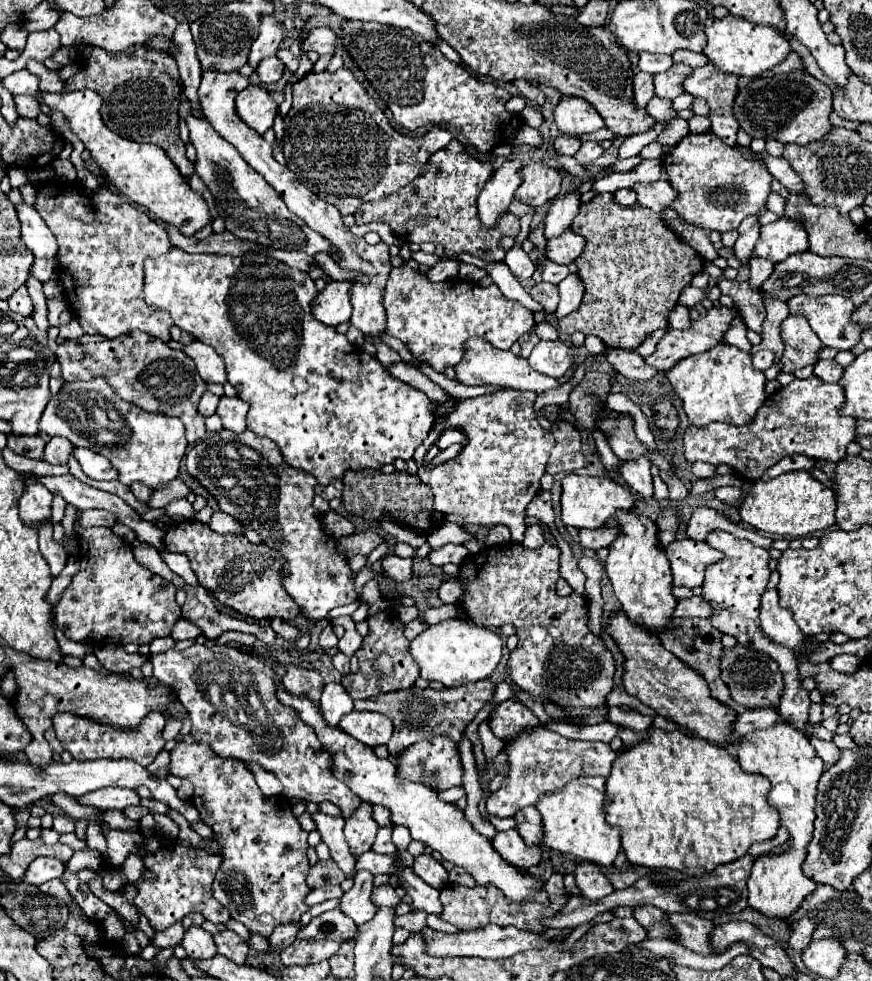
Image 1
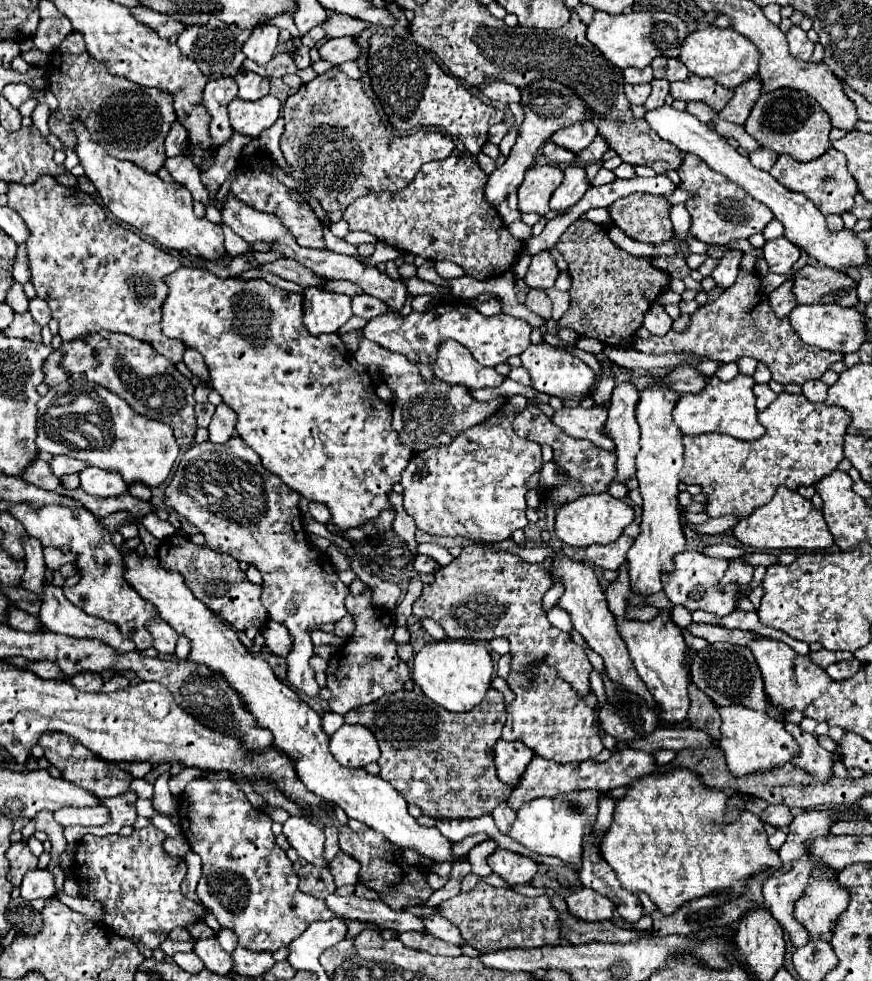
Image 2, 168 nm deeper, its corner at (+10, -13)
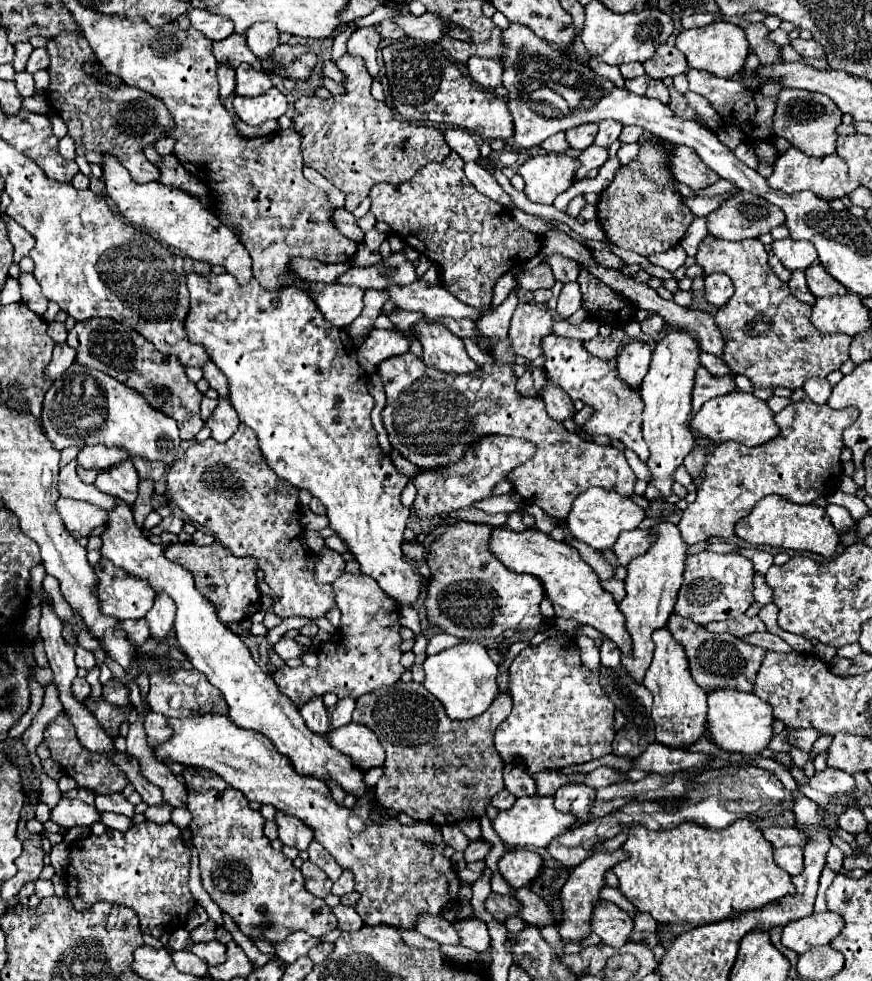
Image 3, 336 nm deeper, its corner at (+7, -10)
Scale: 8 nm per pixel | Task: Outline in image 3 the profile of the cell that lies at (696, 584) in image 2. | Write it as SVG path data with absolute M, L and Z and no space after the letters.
M700 552L700 554L688 556L684 582L678 592L674 614L688 618L700 626L706 626L708 622L722 622L722 620L736 618L744 614L754 602L752 578L754 578L752 562L740 554Z

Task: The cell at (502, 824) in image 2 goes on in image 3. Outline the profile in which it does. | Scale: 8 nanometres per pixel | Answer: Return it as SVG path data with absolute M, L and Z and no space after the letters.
M498 792L498 796L494 796L494 800L492 800L492 806L496 806L498 810L506 810L506 808L510 808L512 804L514 804L514 796L510 796L510 792Z

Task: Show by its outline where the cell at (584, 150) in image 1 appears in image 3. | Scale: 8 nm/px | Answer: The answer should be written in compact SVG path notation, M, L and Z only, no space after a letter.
M602 120L600 122L600 132L594 140L596 146L602 146L602 148L608 148L622 132L622 124L618 124L616 120Z

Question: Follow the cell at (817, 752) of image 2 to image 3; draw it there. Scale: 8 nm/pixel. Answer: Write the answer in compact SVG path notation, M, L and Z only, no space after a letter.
M828 768L824 772L816 772L808 784L814 790L826 792L826 794L848 794L848 792L856 790L852 774L846 774L842 770L834 770L834 768Z

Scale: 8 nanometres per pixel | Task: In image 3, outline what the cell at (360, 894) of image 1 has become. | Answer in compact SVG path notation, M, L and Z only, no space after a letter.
M294 932L290 936L286 936L286 940L272 944L276 950L276 956L284 962L294 962L298 956L306 956L310 952L310 948L318 946L318 938L308 936L306 932Z

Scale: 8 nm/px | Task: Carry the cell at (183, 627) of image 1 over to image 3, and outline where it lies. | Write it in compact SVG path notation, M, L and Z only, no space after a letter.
M156 592L154 606L146 614L146 620L150 624L152 638L158 642L164 642L170 628L174 626L174 600L170 600L166 592Z

